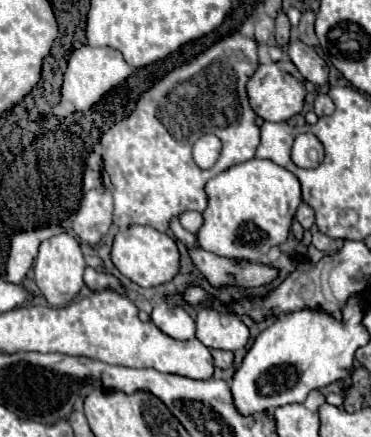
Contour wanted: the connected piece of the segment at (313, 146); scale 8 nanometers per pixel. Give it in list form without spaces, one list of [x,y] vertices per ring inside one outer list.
[[[300,134],[292,146],[292,160],[302,168],[314,168],[322,162],[322,144],[314,134]]]

